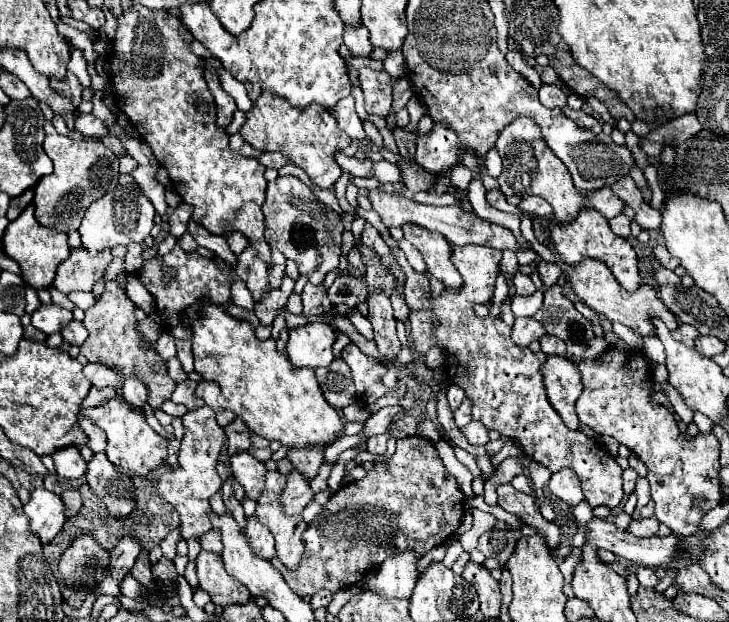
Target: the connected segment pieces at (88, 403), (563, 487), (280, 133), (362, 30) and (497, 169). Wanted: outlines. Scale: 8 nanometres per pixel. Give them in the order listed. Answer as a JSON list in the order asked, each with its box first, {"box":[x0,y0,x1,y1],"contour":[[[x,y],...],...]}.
[{"box":[83,386,115,408],"contour":[[[105,386],[105,388],[91,388],[89,390],[89,396],[83,400],[83,408],[91,408],[91,406],[97,406],[97,404],[101,404],[103,400],[109,400],[111,396],[115,394],[115,388],[111,388],[111,386]]]},{"box":[549,468,583,506],"contour":[[[563,468],[549,478],[549,490],[555,494],[555,498],[567,502],[569,506],[577,506],[583,500],[579,478],[569,468]]]},{"box":[241,92,351,190],"contour":[[[263,92],[261,98],[255,102],[253,110],[247,112],[247,122],[241,128],[241,136],[257,150],[281,152],[283,156],[287,156],[287,160],[303,168],[315,188],[321,190],[333,188],[339,180],[341,168],[335,162],[335,154],[351,144],[351,138],[343,130],[339,130],[337,120],[323,106],[291,106],[281,96],[275,96],[271,92]]]},{"box":[345,24,371,56],"contour":[[[363,24],[359,26],[345,26],[345,46],[355,54],[355,56],[369,56],[371,54],[371,42],[369,42],[369,32]]]},{"box":[485,148,501,178],"contour":[[[491,148],[491,152],[487,152],[487,156],[485,156],[485,166],[487,166],[487,172],[489,172],[493,178],[497,178],[497,176],[501,174],[501,158],[499,158],[499,154],[497,154],[495,148]]]}]

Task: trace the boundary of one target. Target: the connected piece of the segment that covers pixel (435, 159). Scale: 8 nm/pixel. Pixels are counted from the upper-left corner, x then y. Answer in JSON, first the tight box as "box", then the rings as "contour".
{"box":[415,124,459,174],"contour":[[[435,124],[429,136],[421,136],[417,140],[415,162],[431,174],[437,174],[443,168],[453,168],[459,162],[457,148],[459,138],[443,124]]]}

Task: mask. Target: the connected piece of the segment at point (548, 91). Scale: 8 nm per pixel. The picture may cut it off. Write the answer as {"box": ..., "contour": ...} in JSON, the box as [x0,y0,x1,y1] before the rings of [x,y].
{"box":[539,84,567,108],"contour":[[[543,84],[539,90],[539,100],[543,106],[547,108],[563,108],[567,104],[567,96],[563,94],[563,90],[559,86],[547,86]]]}

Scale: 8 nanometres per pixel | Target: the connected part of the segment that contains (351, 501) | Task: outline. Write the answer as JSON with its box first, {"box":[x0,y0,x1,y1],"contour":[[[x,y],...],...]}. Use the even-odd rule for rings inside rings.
{"box":[273,436,465,596],"contour":[[[419,436],[401,438],[397,440],[395,454],[385,464],[375,464],[365,478],[347,484],[329,498],[327,508],[321,512],[321,530],[311,524],[305,532],[305,554],[299,570],[287,572],[277,558],[273,560],[273,564],[281,570],[285,582],[297,596],[315,594],[321,588],[335,594],[357,584],[369,570],[379,568],[383,560],[397,556],[399,552],[407,552],[407,548],[411,548],[411,552],[419,552],[419,556],[425,556],[433,546],[445,542],[461,526],[461,516],[465,514],[463,502],[465,496],[455,476],[447,474],[435,446]]]}

